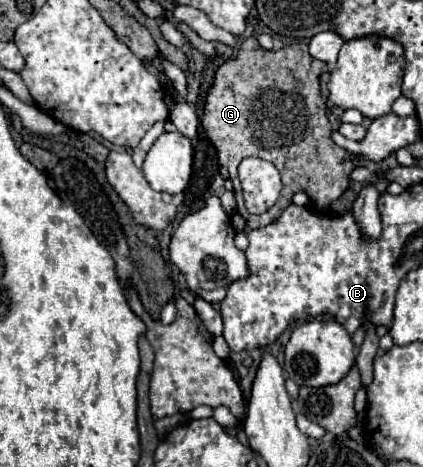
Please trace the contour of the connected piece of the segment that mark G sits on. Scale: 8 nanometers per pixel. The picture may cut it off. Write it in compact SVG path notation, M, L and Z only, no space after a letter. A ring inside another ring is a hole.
M248 37L242 41L238 55L234 59L228 59L226 63L222 63L216 69L210 95L206 97L202 125L204 125L208 139L214 143L214 147L218 151L220 165L228 169L230 181L234 183L234 197L238 203L238 213L246 219L248 231L264 227L270 221L274 221L276 213L282 211L280 209L284 205L282 201L286 201L286 205L290 205L292 195L296 191L306 191L310 195L310 199L314 203L318 203L318 209L324 211L324 209L328 209L328 205L332 201L336 201L348 189L350 171L356 165L354 163L356 157L350 155L348 151L336 147L332 141L332 129L330 129L330 121L326 117L326 103L320 97L320 75L322 75L324 67L326 65L322 61L316 61L310 57L306 43L294 43L294 45L282 47L280 51L268 51L268 49L260 47L256 37ZM244 157L266 159L266 161L274 163L282 173L282 183L284 183L282 199L270 209L270 213L250 215L248 209L244 207L242 189L240 189L240 181L236 175L236 167L238 167L240 159L244 159Z

